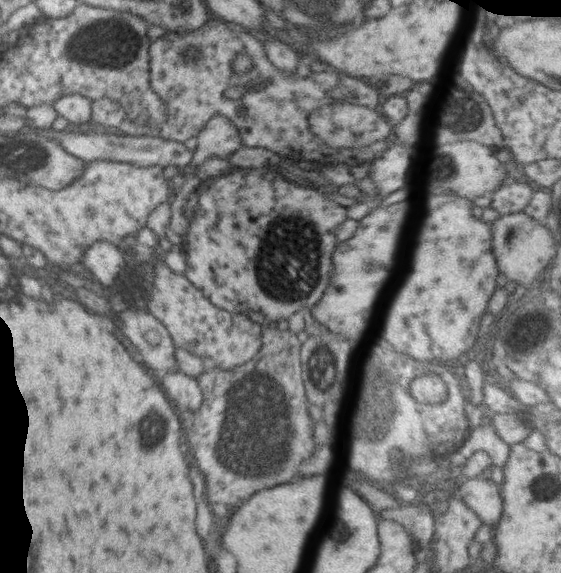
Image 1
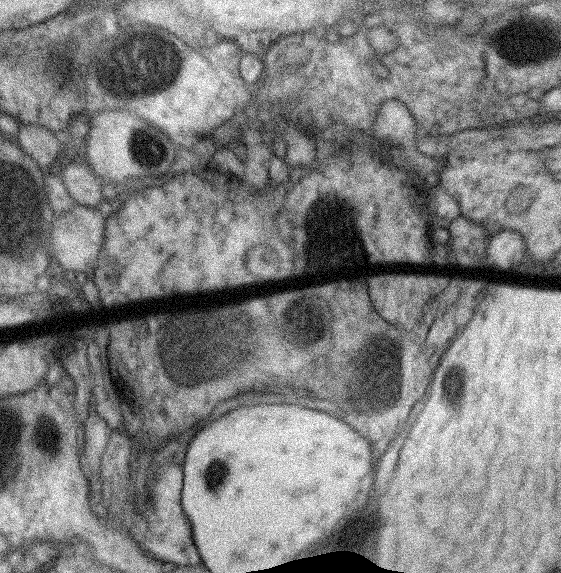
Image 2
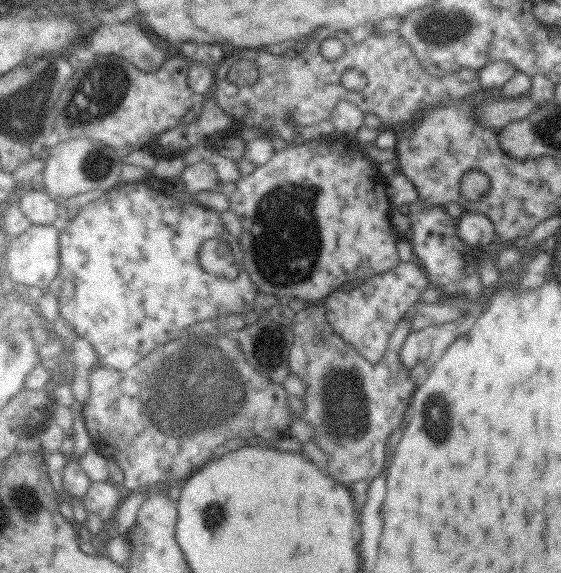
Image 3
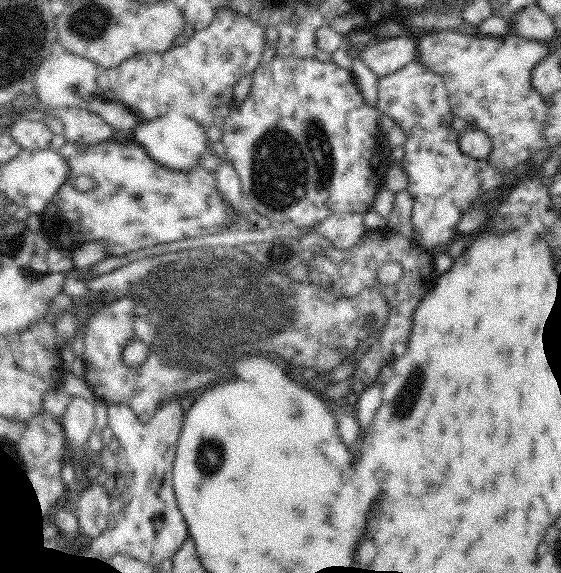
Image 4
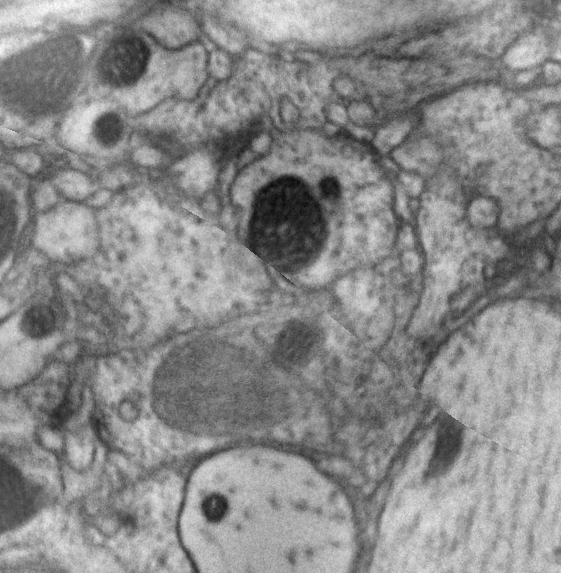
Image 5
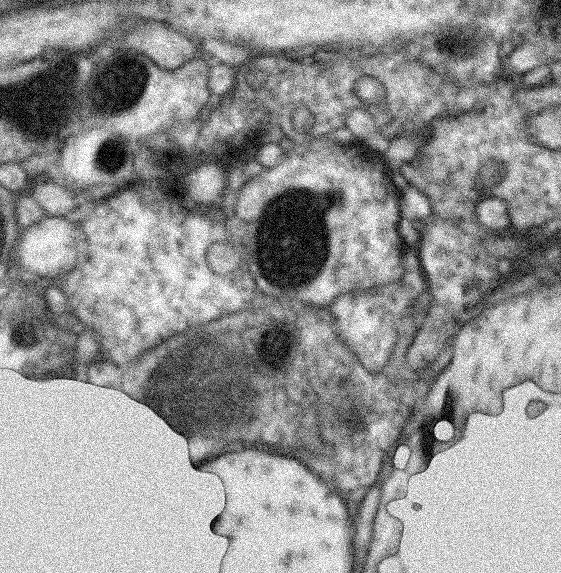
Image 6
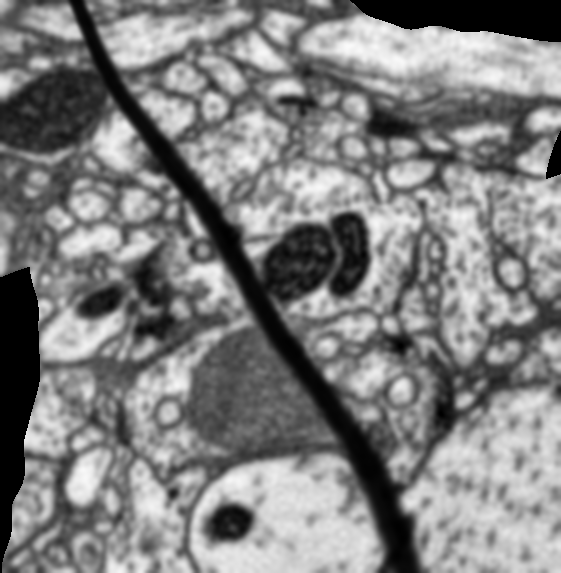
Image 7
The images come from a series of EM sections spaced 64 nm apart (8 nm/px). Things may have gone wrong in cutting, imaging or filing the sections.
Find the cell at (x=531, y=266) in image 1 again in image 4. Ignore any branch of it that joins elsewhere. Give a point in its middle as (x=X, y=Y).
(x=28, y=179)

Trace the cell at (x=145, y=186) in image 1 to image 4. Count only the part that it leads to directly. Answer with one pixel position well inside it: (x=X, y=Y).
(x=487, y=77)

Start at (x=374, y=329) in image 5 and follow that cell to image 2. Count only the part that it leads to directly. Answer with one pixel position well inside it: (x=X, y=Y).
(x=398, y=296)

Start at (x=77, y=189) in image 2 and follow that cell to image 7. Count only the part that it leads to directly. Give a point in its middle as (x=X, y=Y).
(x=89, y=208)

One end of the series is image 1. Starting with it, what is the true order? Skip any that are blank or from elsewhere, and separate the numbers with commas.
1, 2, 3, 6, 5, 4, 7

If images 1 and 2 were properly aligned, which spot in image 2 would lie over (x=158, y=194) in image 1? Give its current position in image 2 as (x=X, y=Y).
(x=448, y=185)

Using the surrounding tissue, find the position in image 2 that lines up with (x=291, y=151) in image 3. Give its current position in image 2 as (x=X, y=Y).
(x=333, y=153)

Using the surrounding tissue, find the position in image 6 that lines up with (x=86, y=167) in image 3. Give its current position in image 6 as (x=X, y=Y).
(x=99, y=161)

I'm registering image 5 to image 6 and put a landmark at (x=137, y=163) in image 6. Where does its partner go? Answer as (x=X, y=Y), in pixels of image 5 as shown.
(x=134, y=140)

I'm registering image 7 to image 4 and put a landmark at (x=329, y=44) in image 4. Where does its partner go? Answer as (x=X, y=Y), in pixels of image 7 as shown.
(x=353, y=155)

